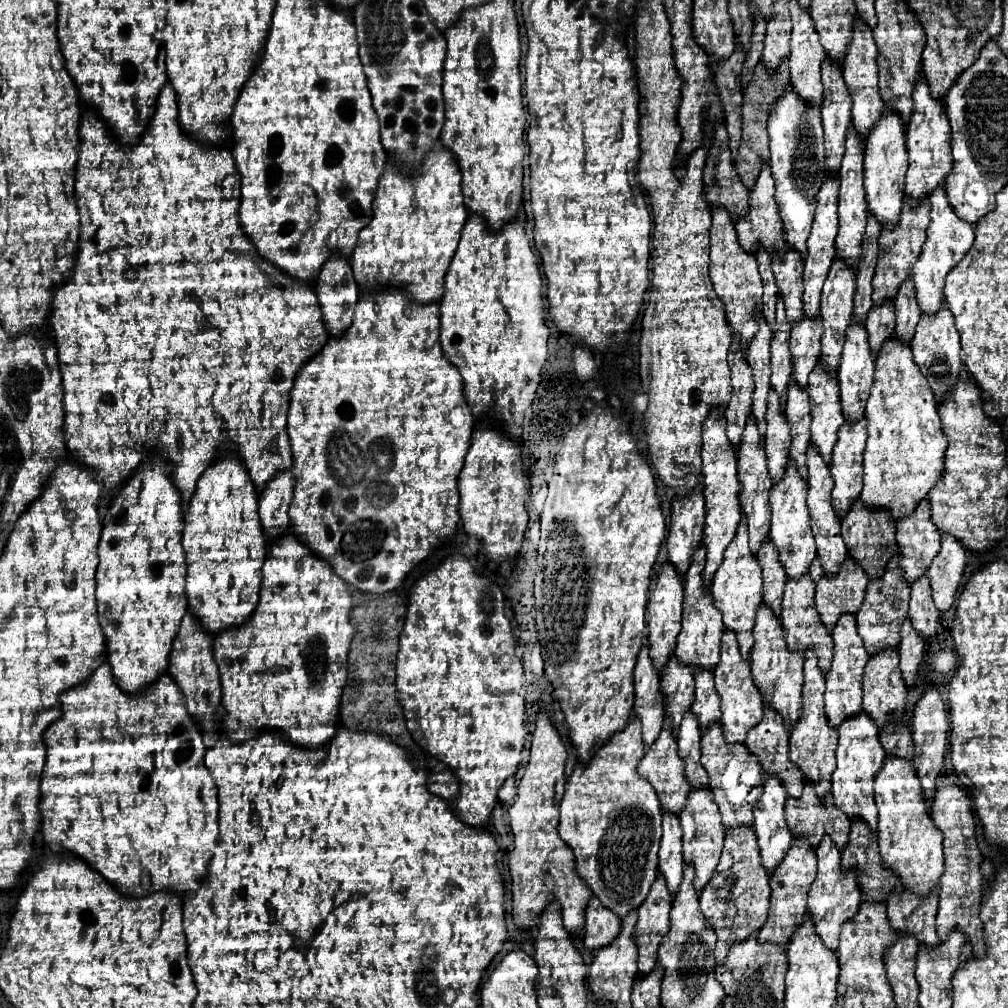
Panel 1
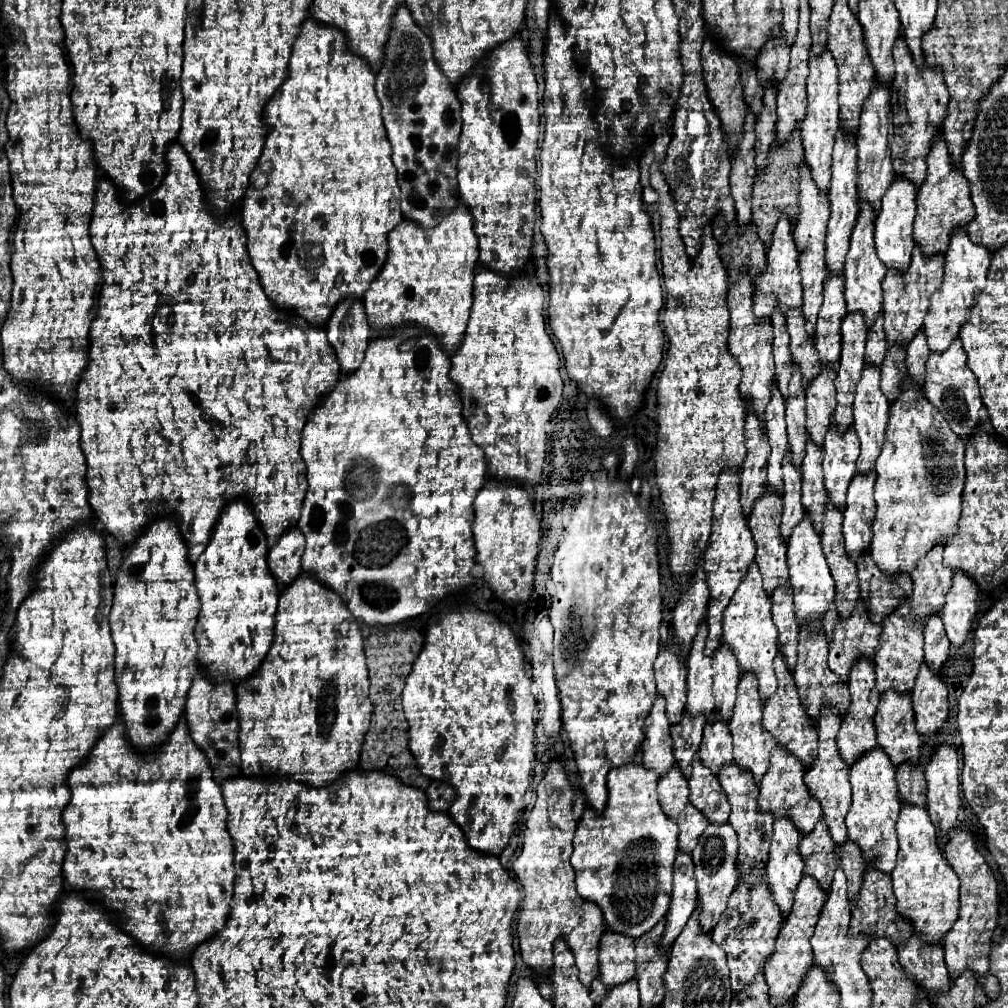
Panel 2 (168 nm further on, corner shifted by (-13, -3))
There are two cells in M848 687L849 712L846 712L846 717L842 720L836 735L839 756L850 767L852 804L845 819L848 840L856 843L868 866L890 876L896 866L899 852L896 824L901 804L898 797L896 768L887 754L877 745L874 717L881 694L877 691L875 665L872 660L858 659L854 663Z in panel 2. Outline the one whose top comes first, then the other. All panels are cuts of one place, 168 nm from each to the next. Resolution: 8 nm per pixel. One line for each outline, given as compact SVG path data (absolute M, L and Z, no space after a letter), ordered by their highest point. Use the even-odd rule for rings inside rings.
M858 659L850 672L848 687L850 691L849 712L840 724L839 732L836 735L836 744L839 756L844 759L849 767L858 760L858 756L878 748L874 717L877 713L881 694L877 691L875 665L872 660Z
M873 748L858 756L858 760L850 767L849 781L852 787L852 804L845 819L848 840L856 843L868 866L890 876L899 852L896 824L901 804L896 768L881 748Z

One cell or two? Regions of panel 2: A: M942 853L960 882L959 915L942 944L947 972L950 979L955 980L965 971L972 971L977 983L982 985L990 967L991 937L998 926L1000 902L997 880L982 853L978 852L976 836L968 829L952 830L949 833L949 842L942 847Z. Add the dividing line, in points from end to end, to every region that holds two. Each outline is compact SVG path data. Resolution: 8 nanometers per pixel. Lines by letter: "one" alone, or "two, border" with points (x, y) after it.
A: one

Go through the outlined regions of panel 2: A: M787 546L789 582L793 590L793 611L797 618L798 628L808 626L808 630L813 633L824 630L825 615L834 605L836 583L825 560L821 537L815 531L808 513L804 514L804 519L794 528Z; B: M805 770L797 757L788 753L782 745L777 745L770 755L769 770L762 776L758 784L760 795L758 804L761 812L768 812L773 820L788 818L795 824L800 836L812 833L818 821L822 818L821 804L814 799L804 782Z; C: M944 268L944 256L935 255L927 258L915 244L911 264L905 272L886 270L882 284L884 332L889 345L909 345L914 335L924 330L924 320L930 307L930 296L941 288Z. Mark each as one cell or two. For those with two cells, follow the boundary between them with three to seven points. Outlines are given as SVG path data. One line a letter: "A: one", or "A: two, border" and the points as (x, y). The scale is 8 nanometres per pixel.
A: one
B: one
C: one

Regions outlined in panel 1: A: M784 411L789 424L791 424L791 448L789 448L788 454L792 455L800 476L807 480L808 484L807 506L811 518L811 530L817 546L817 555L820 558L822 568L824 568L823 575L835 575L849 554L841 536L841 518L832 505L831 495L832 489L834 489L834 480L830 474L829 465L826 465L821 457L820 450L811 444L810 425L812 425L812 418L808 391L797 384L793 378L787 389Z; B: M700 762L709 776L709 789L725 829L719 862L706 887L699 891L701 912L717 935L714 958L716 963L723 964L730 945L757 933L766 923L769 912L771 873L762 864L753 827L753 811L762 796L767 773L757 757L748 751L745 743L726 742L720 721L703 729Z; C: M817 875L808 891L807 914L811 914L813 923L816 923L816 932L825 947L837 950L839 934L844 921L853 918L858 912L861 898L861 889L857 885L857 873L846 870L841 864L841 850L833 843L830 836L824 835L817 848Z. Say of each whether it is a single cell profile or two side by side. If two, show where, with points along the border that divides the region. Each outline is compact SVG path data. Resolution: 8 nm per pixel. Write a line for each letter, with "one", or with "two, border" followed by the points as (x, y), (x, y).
A: two, border (810, 442), (805, 452), (807, 479)
B: two, border (752, 827), (741, 825), (725, 829)
C: one

